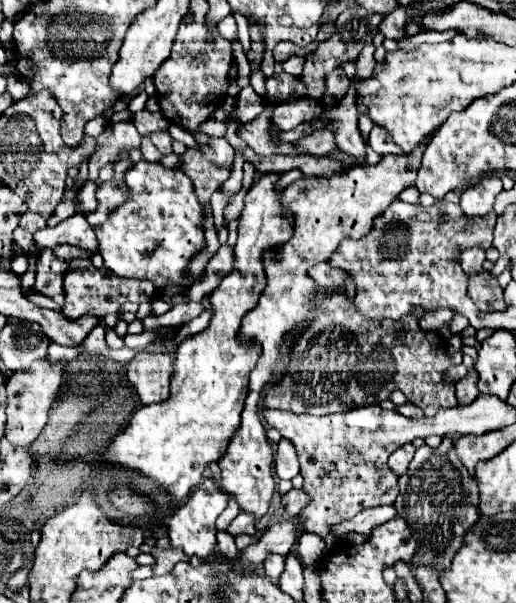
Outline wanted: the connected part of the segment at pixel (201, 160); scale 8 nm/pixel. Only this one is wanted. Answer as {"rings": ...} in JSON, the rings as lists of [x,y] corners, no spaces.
{"rings":[[[210,139],[210,145],[196,145],[182,155],[182,167],[194,181],[200,203],[208,203],[210,195],[230,177],[234,163],[232,145],[222,139]]]}

